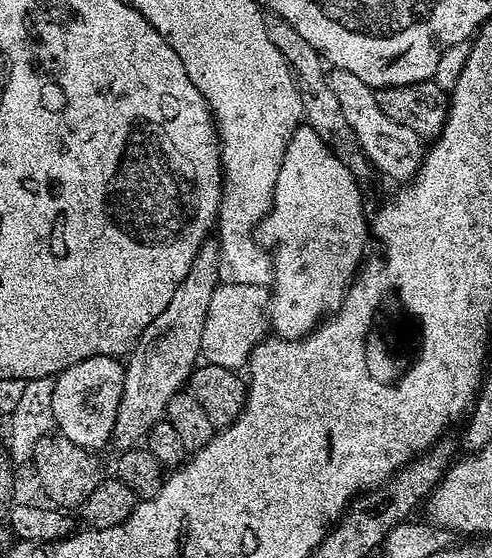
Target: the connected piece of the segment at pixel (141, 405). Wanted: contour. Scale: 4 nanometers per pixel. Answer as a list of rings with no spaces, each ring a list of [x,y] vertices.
[[[206,240],[201,245],[183,284],[175,288],[171,304],[147,324],[147,328],[137,337],[137,343],[127,355],[125,365],[126,380],[123,383],[123,396],[119,401],[118,415],[115,418],[111,441],[114,451],[131,450],[137,442],[146,437],[156,422],[162,421],[167,404],[176,394],[186,389],[189,375],[193,373],[201,358],[203,340],[203,320],[207,320],[207,308],[211,304],[211,292],[219,284],[217,265],[219,248],[216,241]]]

